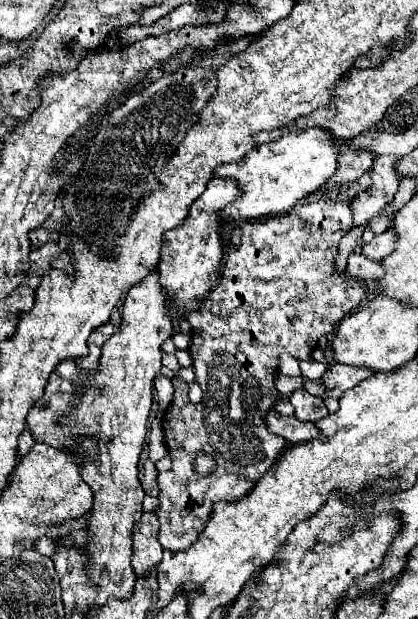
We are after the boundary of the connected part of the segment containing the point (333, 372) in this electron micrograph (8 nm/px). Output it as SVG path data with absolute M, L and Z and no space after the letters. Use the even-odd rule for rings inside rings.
M330 363L328 371L322 377L322 385L326 387L326 395L322 395L322 401L326 403L328 411L338 409L338 399L342 397L344 391L356 387L362 379L372 375L374 371L364 369L364 367L346 367L340 363Z

